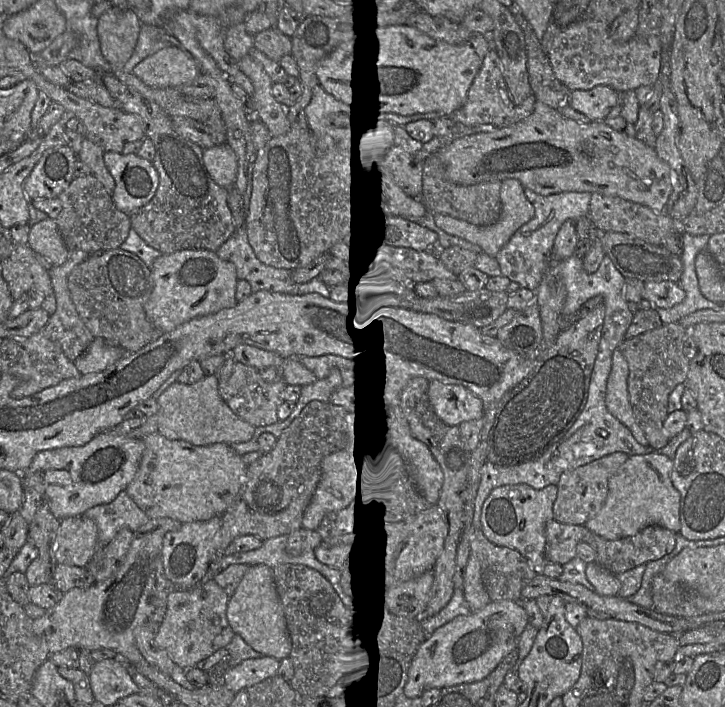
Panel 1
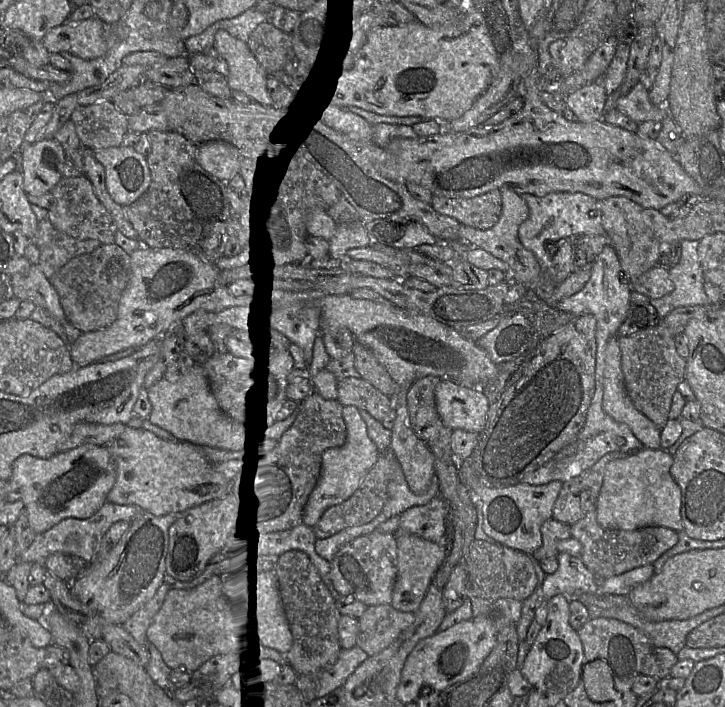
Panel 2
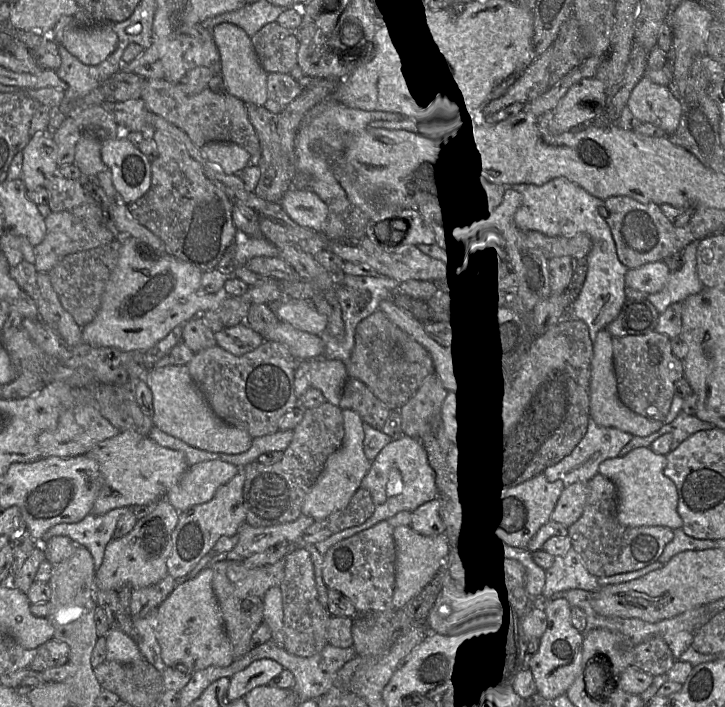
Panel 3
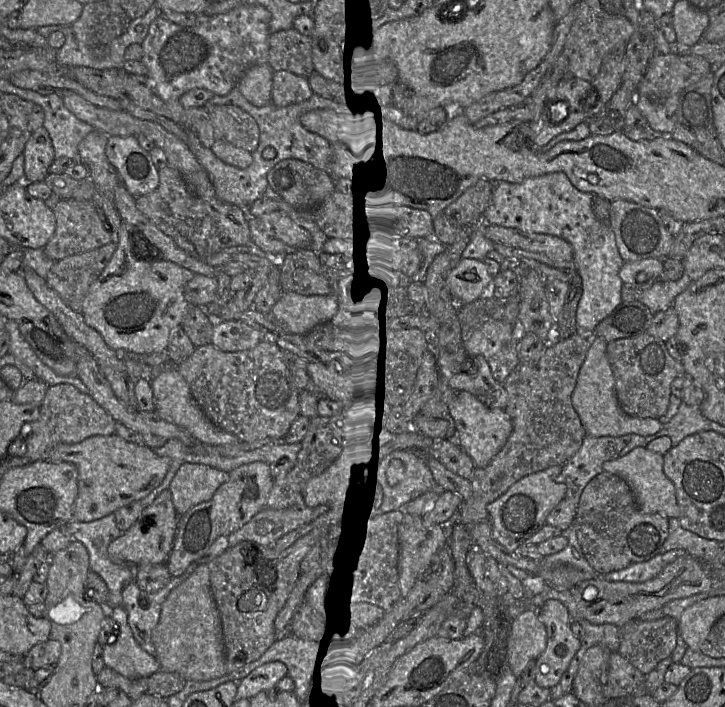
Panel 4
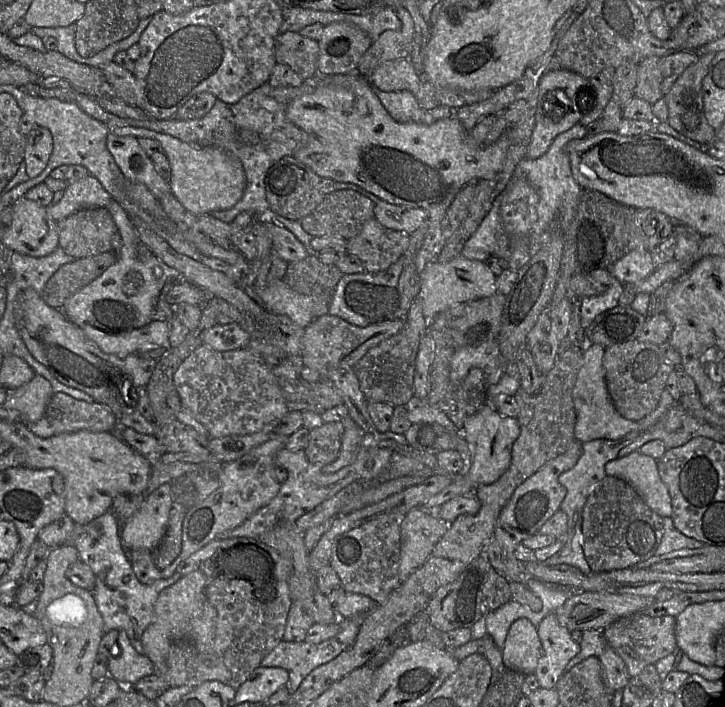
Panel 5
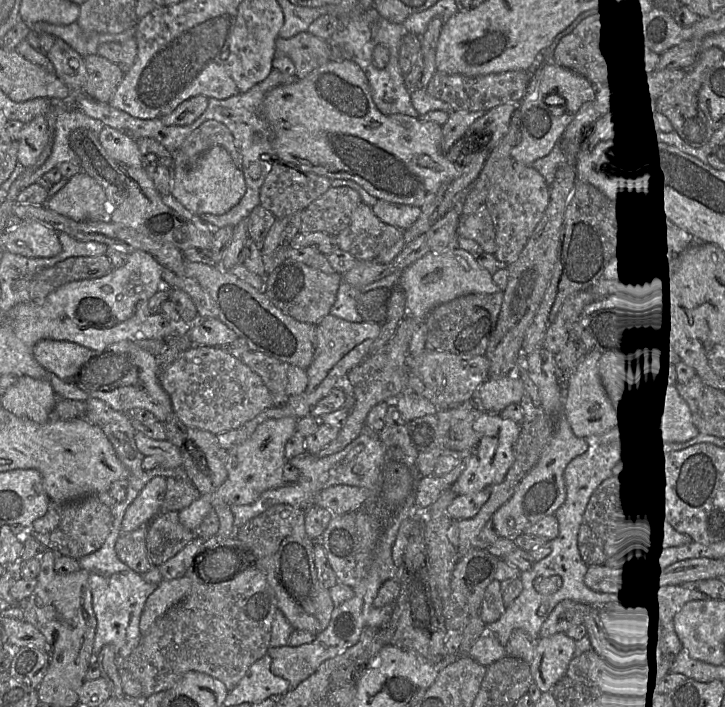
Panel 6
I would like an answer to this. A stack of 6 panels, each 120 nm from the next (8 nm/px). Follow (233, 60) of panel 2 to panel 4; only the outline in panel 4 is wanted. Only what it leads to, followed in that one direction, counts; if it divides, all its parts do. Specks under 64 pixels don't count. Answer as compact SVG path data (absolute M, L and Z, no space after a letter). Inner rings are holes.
M268 64L254 65L244 72L236 87L252 105L265 106L271 102L272 74Z

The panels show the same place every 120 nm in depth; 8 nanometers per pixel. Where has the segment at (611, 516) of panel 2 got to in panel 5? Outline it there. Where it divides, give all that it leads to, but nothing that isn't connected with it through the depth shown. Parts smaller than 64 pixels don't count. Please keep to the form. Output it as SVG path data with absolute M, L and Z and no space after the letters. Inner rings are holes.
M636 450L609 461L605 465L605 472L629 483L650 509L659 516L672 516L671 497L660 477L656 459Z

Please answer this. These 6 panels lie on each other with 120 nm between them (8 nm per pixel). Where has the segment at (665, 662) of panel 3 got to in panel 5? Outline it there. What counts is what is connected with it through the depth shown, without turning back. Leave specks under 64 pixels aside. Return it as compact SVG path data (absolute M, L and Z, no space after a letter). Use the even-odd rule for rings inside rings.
M644 613L620 618L604 628L603 635L607 644L622 658L631 678L639 675L648 665L674 652L677 646L675 629L676 617L650 617Z

